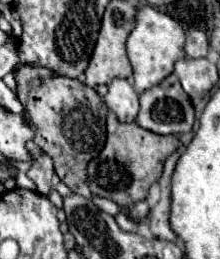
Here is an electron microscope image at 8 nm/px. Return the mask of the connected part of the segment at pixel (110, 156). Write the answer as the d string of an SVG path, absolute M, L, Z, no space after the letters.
M107 113L107 143L97 159L89 163L89 189L93 195L115 201L119 207L131 207L147 197L149 187L159 181L165 159L179 147L175 135L157 135L137 123L121 123L115 113Z

